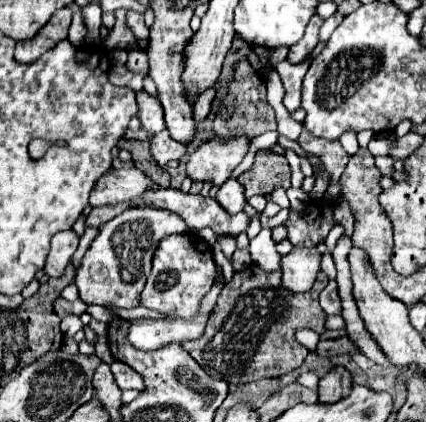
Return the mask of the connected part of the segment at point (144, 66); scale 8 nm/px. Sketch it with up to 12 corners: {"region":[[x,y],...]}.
{"region":[[141,49],[129,51],[127,67],[147,77],[149,61]]}

